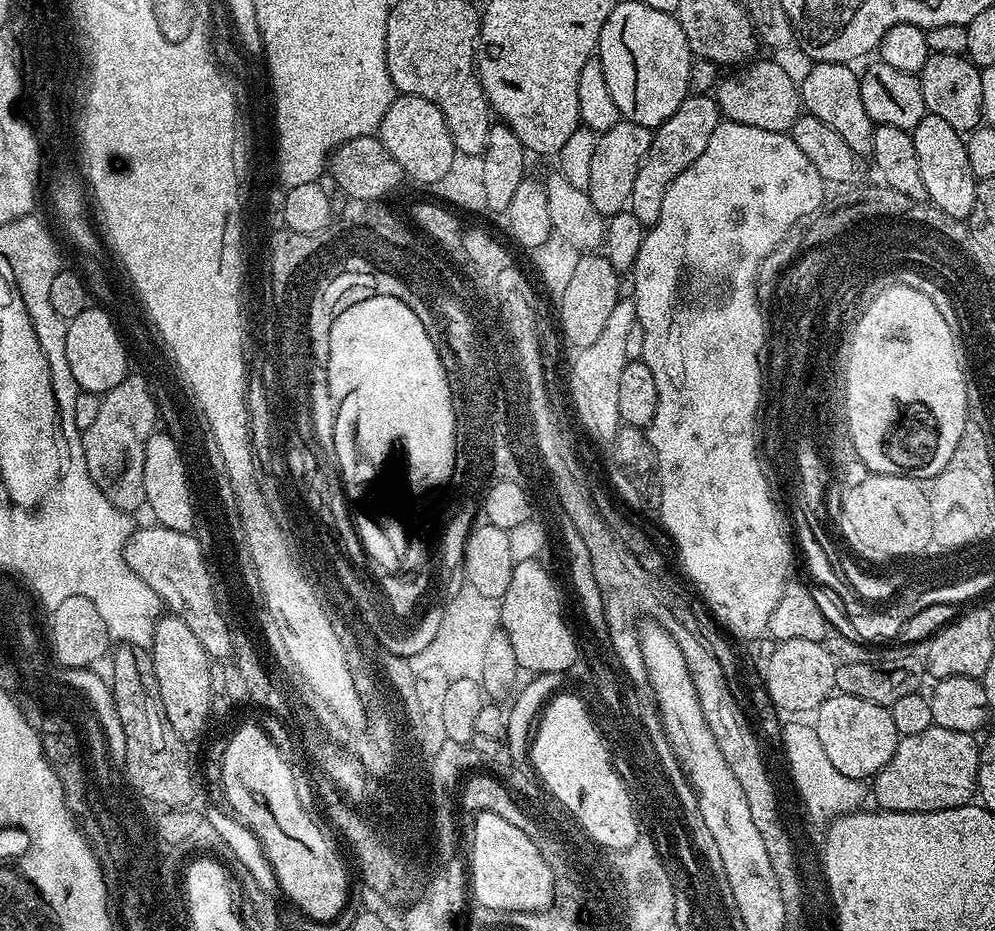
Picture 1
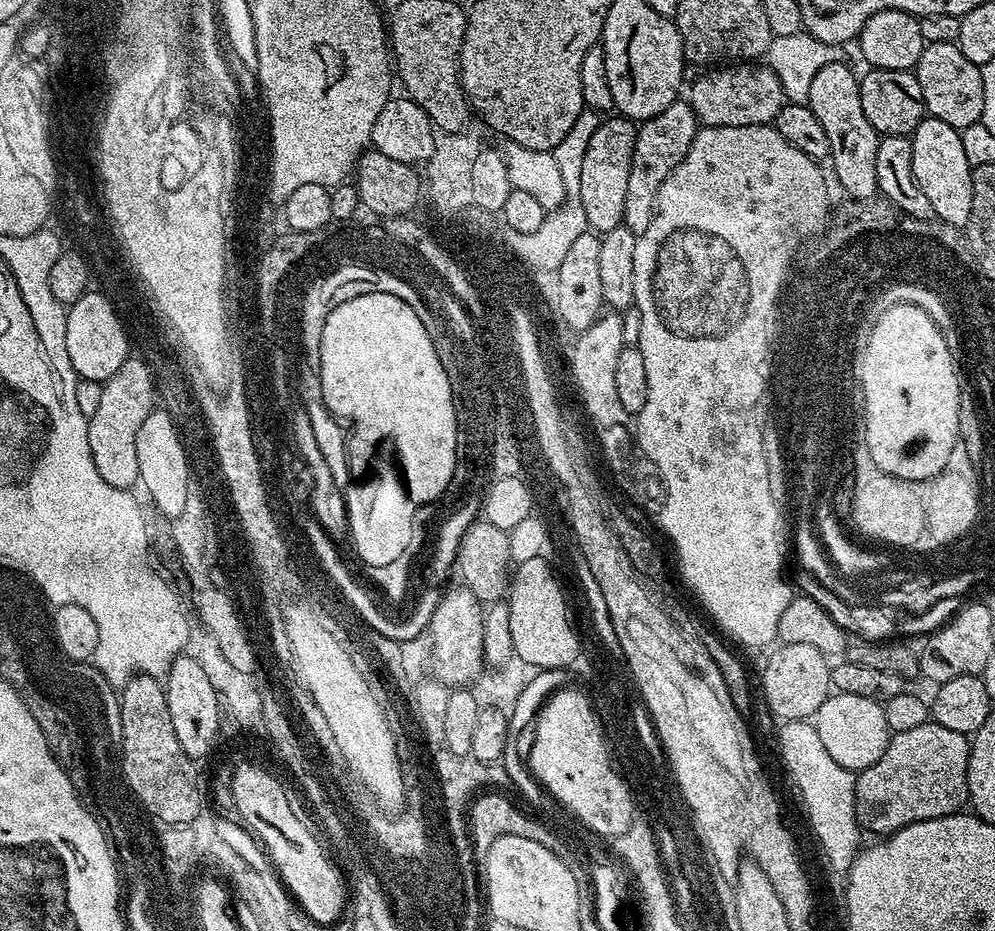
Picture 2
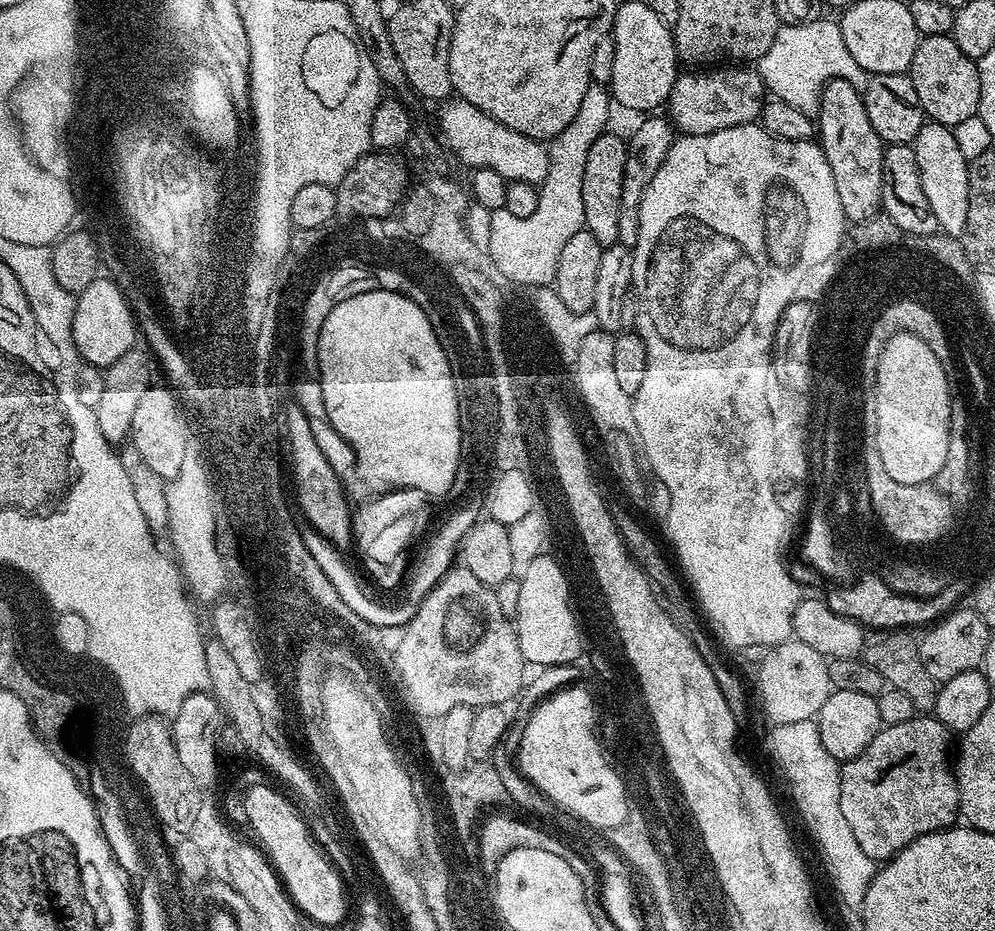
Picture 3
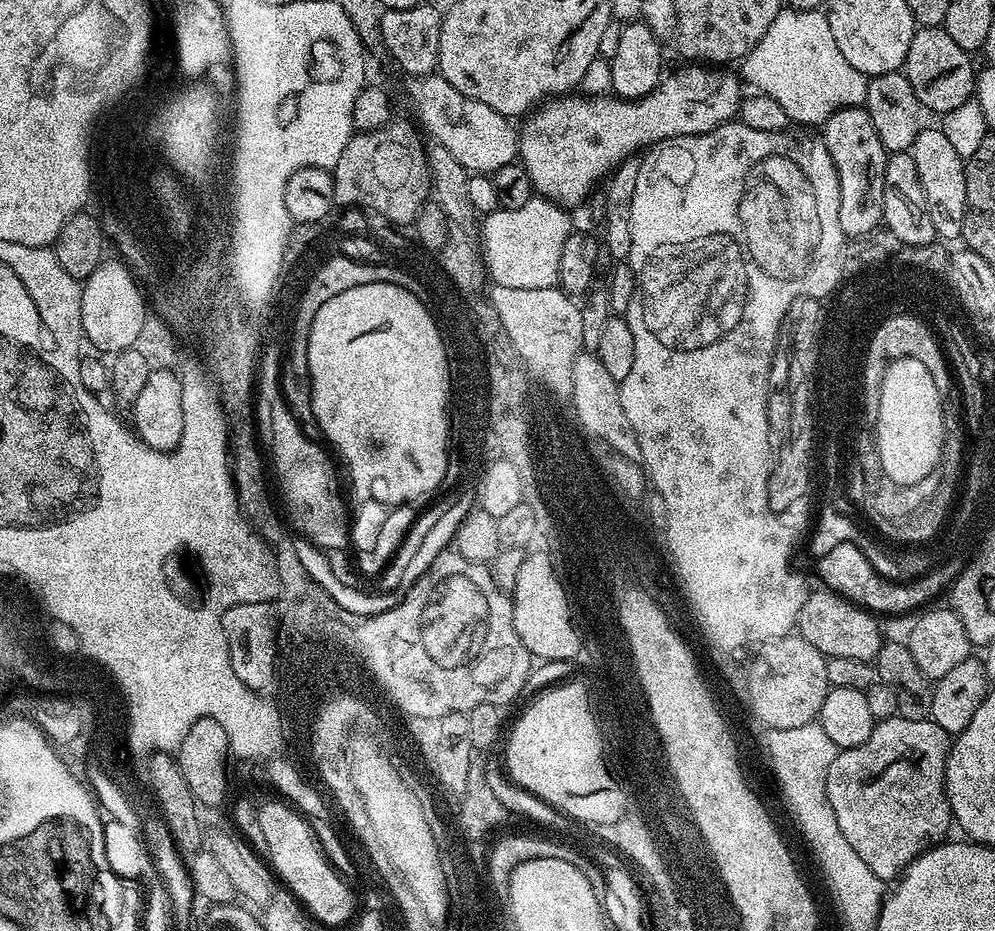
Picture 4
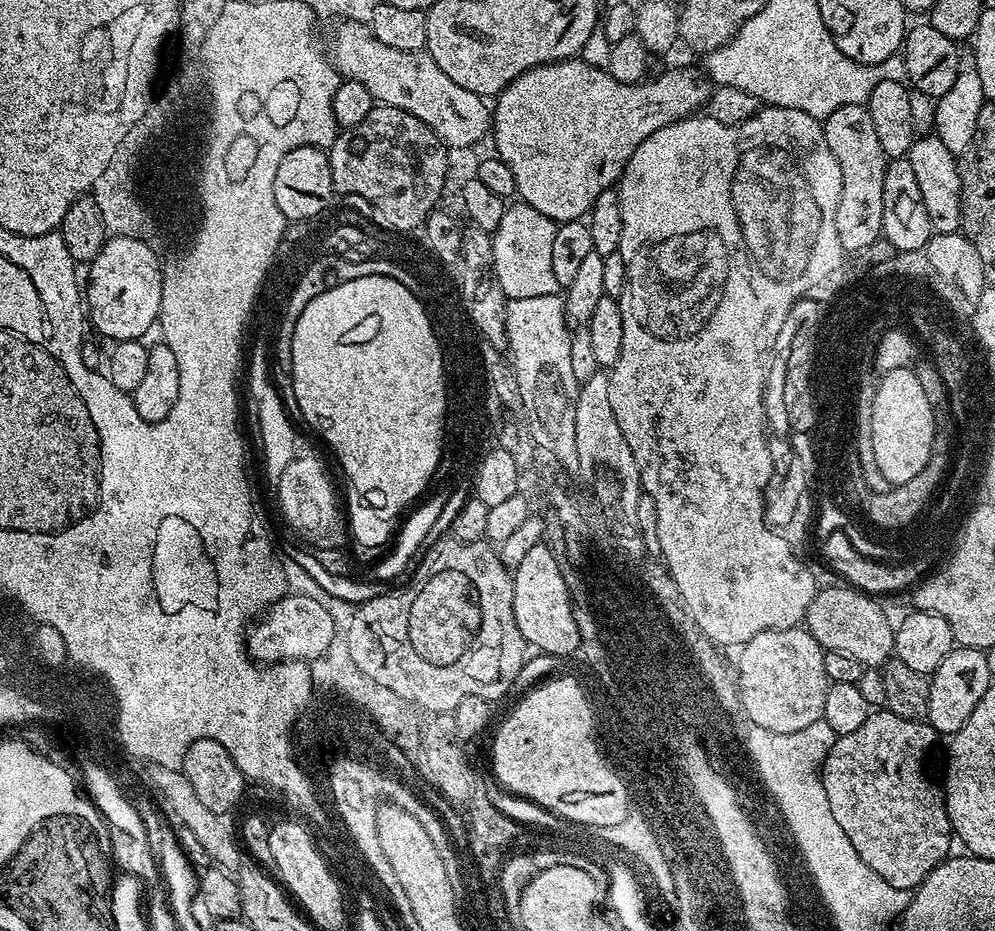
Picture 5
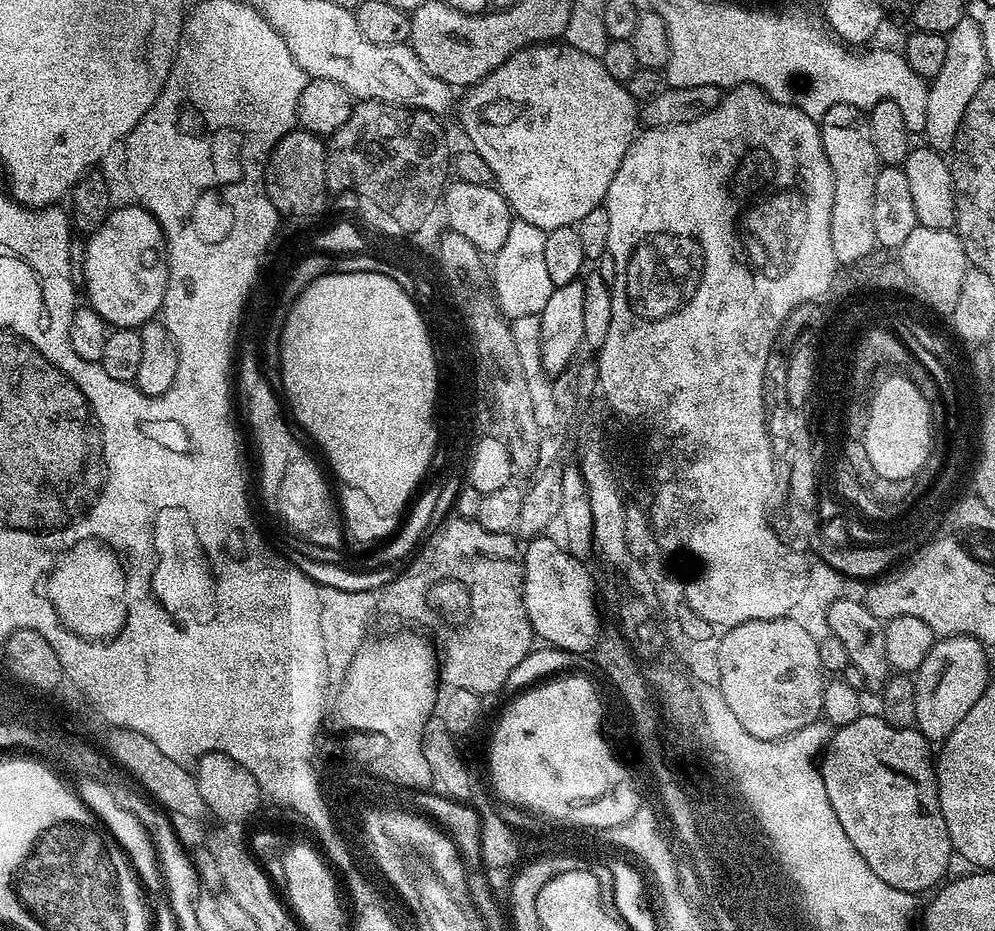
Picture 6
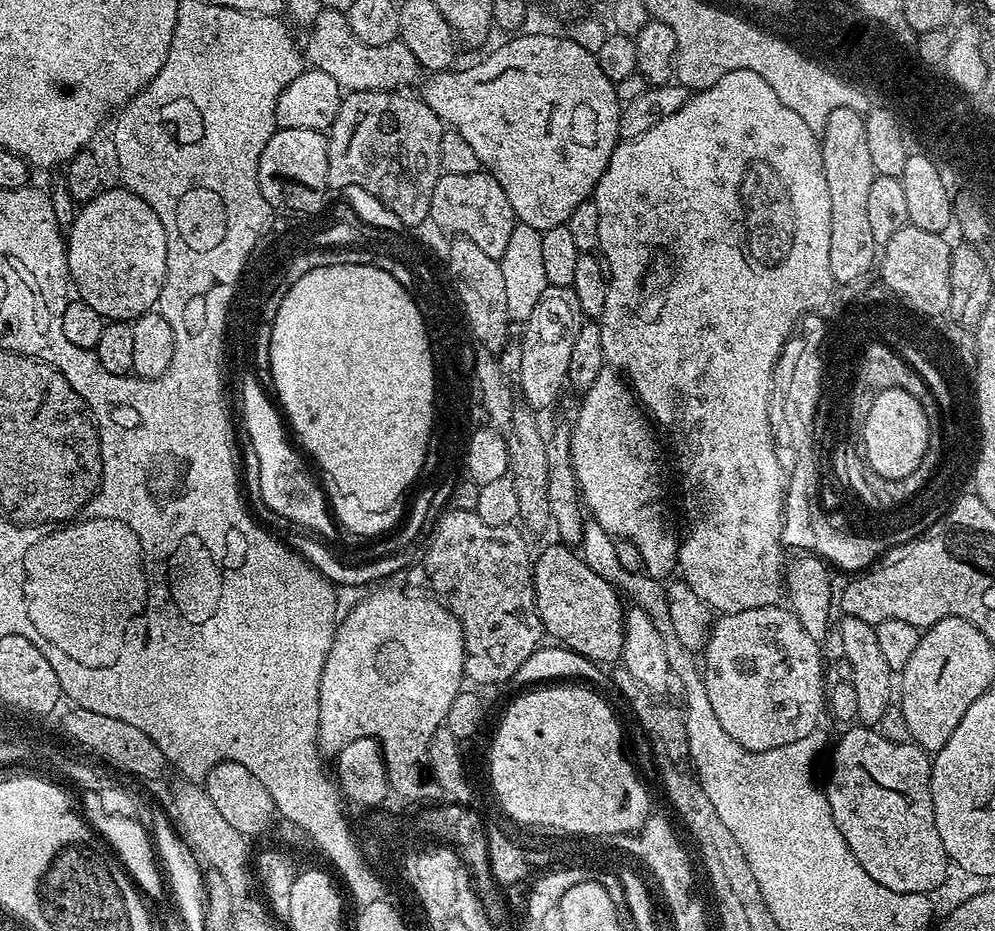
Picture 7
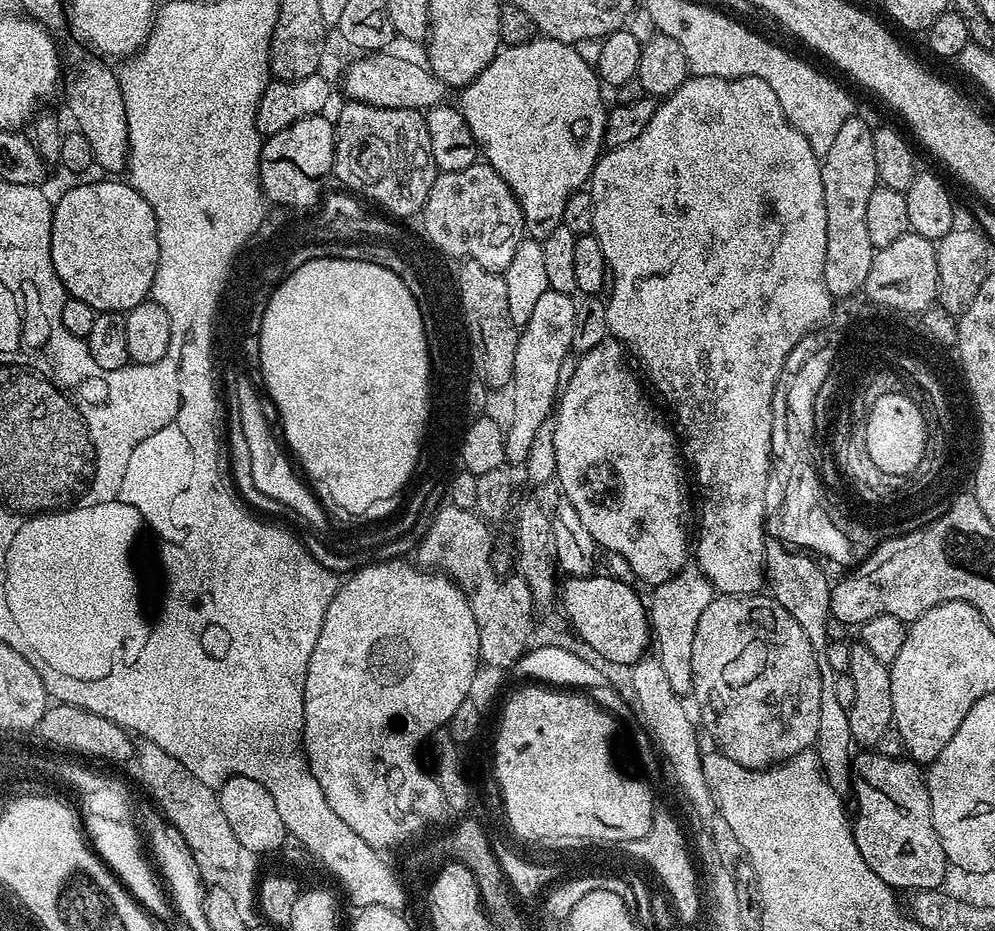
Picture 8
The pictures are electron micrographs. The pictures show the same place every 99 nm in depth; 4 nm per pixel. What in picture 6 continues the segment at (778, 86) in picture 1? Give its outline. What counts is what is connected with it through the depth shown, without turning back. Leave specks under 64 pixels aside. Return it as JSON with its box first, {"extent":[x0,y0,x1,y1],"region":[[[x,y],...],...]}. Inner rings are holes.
{"extent":[459,42,640,233],"region":[[[549,42],[534,44],[531,48],[520,48],[513,56],[506,58],[500,66],[477,84],[471,85],[459,97],[460,124],[468,135],[471,151],[482,154],[486,166],[490,166],[495,187],[506,198],[511,206],[515,219],[530,222],[530,226],[538,226],[544,233],[554,230],[558,226],[575,226],[590,210],[601,207],[606,198],[606,190],[610,190],[610,182],[614,182],[614,174],[618,174],[618,166],[622,166],[622,158],[626,158],[626,150],[638,135],[640,123],[640,108],[638,101],[628,93],[627,87],[621,81],[610,78],[610,70],[606,70],[603,59],[590,54],[582,54],[582,50],[574,50],[566,42]]]}

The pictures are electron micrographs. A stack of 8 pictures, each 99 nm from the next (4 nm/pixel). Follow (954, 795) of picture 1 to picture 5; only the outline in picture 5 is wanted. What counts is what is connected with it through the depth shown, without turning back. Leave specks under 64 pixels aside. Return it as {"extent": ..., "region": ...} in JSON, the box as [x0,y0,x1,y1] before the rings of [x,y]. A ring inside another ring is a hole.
{"extent":[820,710,954,890],"region":[[[876,710],[868,715],[866,722],[862,722],[862,726],[858,726],[858,730],[845,736],[836,737],[834,746],[826,754],[824,765],[820,767],[822,786],[826,790],[826,802],[830,802],[830,810],[834,814],[838,826],[842,826],[842,834],[846,834],[846,838],[850,838],[850,846],[854,846],[854,850],[858,850],[858,858],[862,858],[862,862],[866,862],[866,866],[870,866],[870,870],[874,870],[874,874],[878,874],[878,878],[886,878],[886,882],[890,882],[890,886],[895,888],[915,890],[930,874],[930,870],[934,870],[944,860],[947,860],[953,851],[954,833],[948,811],[944,805],[944,793],[941,785],[937,781],[936,784],[932,781],[932,772],[928,769],[928,763],[932,760],[932,751],[936,748],[936,740],[938,740],[938,733],[933,730],[931,724],[924,720],[907,721],[906,718],[898,718],[897,714],[890,711]]]}

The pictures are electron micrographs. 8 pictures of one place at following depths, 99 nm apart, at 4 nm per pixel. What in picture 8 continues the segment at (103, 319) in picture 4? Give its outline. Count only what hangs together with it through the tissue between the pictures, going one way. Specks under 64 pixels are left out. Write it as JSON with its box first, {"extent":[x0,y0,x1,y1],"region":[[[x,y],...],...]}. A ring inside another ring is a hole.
{"extent":[50,178,160,313],"region":[[[100,178],[93,184],[68,188],[52,205],[50,258],[65,293],[78,302],[86,302],[95,312],[127,313],[149,299],[154,274],[158,270],[160,247],[154,210],[138,190],[120,178]]]}

